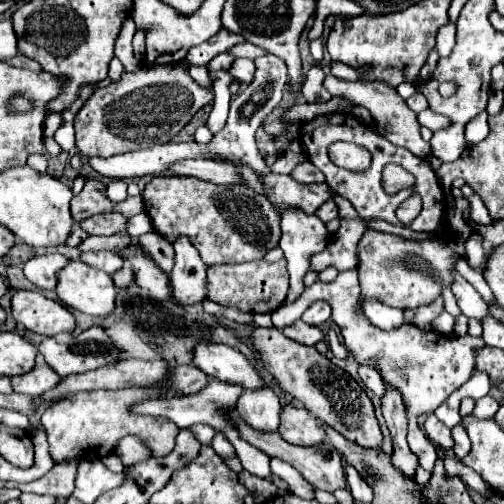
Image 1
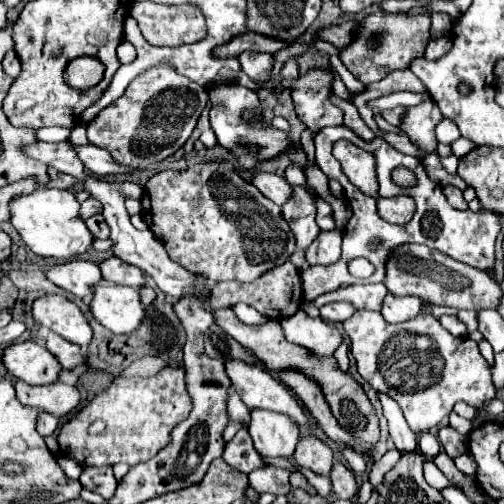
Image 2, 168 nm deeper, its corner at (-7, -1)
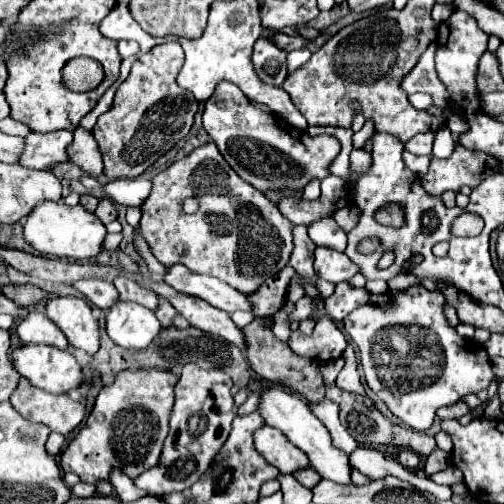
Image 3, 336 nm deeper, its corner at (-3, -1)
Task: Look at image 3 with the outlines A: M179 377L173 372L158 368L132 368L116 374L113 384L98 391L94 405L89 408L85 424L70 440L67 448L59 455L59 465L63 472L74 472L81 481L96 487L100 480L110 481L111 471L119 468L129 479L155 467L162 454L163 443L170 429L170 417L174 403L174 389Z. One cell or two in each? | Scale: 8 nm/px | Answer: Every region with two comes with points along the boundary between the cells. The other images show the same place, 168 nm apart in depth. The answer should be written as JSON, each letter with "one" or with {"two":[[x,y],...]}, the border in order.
{"A":"one"}

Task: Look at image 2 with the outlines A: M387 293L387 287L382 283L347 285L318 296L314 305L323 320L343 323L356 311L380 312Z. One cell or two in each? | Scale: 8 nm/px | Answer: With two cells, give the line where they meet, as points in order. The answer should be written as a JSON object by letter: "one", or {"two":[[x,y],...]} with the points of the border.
{"A":{"two":[[318,308],[323,303],[329,301],[346,300],[356,310]]}}

